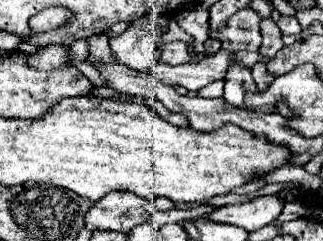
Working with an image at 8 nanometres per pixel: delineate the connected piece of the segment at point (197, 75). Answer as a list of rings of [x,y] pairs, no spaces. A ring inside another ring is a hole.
[[[220,49],[218,53],[200,59],[198,63],[186,63],[186,65],[162,65],[162,67],[150,67],[148,73],[160,79],[166,85],[182,85],[188,91],[200,91],[212,81],[224,79],[226,71],[230,65],[238,63],[244,67],[254,67],[260,61],[270,61],[270,57],[250,51],[240,51],[240,53],[228,53],[226,49]]]

